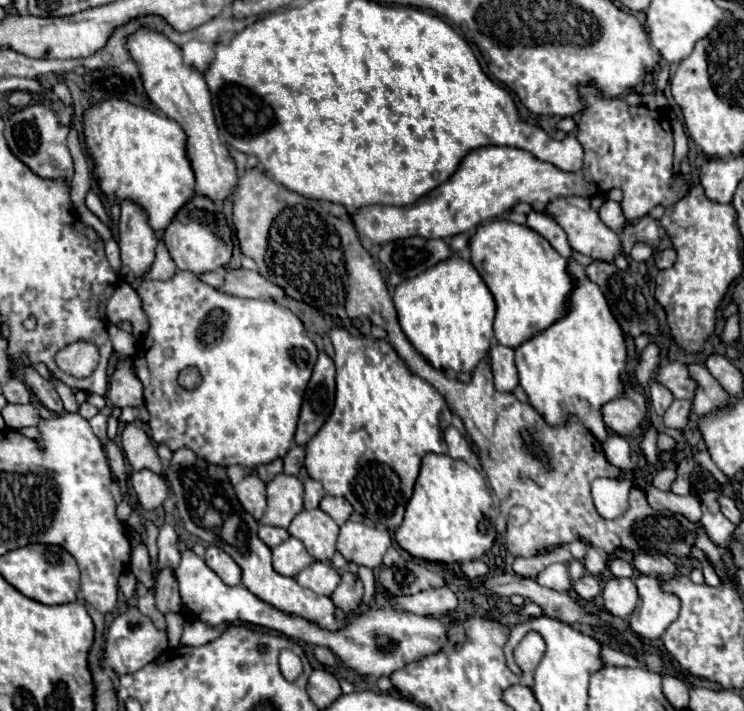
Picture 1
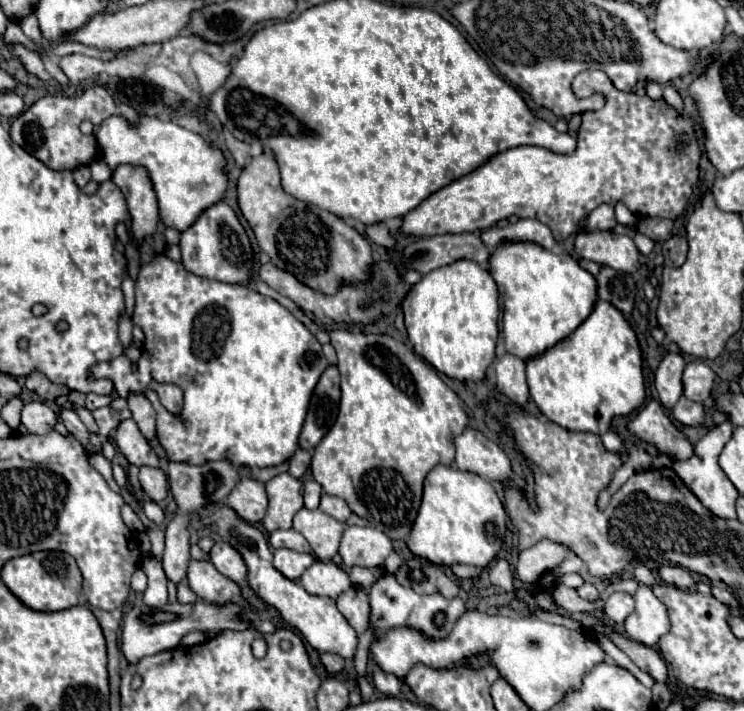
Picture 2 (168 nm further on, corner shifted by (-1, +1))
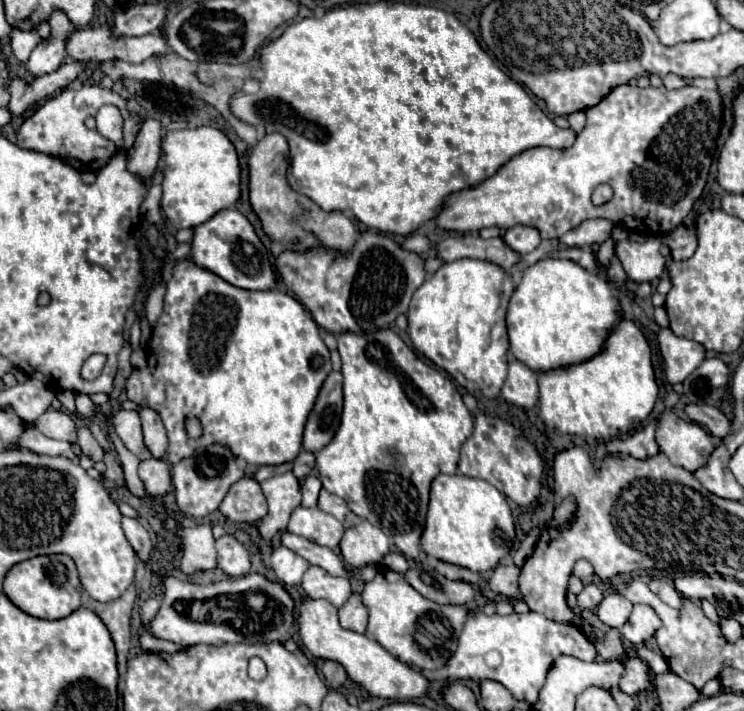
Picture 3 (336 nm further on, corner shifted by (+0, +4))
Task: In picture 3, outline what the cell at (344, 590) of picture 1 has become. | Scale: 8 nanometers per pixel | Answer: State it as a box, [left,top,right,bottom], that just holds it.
[338,594,368,634]

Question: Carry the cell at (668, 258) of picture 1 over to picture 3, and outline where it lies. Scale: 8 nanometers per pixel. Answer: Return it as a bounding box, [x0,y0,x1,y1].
[662,226,698,260]

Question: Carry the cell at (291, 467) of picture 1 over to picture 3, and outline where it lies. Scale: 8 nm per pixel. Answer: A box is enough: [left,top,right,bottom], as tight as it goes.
[294,450,316,478]

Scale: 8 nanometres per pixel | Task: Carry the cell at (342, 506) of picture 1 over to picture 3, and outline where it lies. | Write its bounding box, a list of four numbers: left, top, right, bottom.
[318,488,348,522]

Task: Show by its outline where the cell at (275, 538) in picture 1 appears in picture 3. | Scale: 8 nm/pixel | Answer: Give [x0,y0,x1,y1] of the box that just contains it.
[280,532,350,578]

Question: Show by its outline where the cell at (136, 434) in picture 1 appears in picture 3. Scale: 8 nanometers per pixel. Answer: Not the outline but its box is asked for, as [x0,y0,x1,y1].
[114,410,152,460]

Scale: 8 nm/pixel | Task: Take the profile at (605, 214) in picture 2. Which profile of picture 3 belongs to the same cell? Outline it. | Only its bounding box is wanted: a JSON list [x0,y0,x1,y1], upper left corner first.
[560,218,614,246]

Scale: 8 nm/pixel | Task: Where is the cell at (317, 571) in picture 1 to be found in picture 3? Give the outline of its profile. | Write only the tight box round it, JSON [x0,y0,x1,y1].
[302,566,352,608]

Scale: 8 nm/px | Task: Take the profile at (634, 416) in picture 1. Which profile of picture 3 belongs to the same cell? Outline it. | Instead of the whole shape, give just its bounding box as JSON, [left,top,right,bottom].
[656,408,720,472]

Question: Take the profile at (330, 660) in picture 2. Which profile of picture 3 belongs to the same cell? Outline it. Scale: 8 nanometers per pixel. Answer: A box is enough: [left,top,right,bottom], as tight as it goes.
[322,660,346,688]

